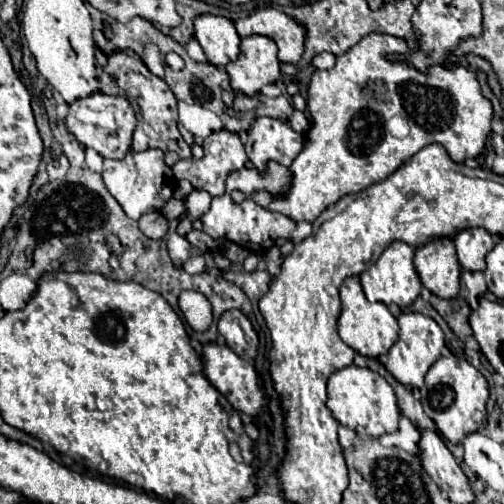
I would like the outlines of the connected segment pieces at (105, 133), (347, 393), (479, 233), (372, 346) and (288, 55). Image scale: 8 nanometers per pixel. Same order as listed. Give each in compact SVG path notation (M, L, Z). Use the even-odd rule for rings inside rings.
M93 92L87 98L81 98L69 106L67 128L69 132L87 148L97 150L105 158L123 158L131 148L131 136L135 130L135 112L125 98L107 96L103 92Z
M351 364L347 368L337 370L329 378L327 392L329 392L327 406L329 406L331 414L335 416L335 420L339 424L355 430L359 436L379 438L379 436L395 432L399 428L397 398L393 394L393 388L377 372Z
M467 228L453 236L459 262L465 270L485 270L485 254L495 246L493 236L485 228Z
M357 276L345 278L341 284L341 316L339 316L339 336L343 342L347 342L353 350L357 350L361 356L381 356L387 354L389 348L397 340L397 320L389 312L389 308L383 302L369 302L363 294L361 282Z
M263 8L255 14L235 22L239 36L263 34L275 40L279 48L279 60L289 64L299 64L301 54L305 52L305 26L289 14L275 8Z

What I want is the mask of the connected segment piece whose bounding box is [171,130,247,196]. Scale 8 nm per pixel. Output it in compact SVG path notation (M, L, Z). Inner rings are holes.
M217 130L205 138L203 150L205 150L205 156L201 160L195 160L195 158L179 160L177 164L171 166L171 170L177 180L189 180L193 184L193 188L207 190L211 196L221 196L221 194L225 194L225 178L229 176L229 172L241 170L247 162L245 146L243 146L239 134L233 134L229 130Z

